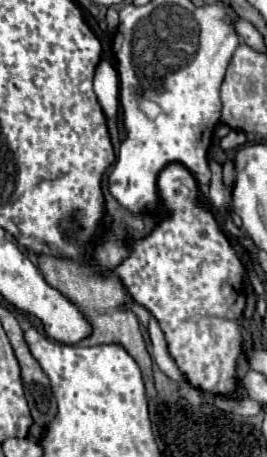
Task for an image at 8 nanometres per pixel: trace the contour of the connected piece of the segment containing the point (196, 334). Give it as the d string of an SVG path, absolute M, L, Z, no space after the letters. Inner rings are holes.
M166 166L158 176L157 187L170 216L164 218L150 236L132 244L130 256L114 270L114 274L124 282L134 302L142 304L158 320L168 342L168 352L186 380L198 390L232 396L236 392L236 360L242 354L240 320L246 306L242 290L244 268L214 216L198 202L198 184L184 166Z

